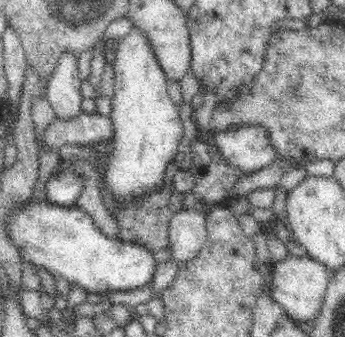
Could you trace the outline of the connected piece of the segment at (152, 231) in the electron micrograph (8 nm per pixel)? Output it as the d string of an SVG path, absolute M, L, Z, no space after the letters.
M172 163L172 165L168 167L168 173L166 173L164 185L160 187L156 193L150 194L141 202L132 202L123 208L118 208L118 206L114 204L114 200L108 196L107 192L101 191L101 196L105 206L118 220L121 242L124 244L130 243L140 245L148 249L152 254L156 254L161 249L167 249L168 227L171 217L180 210L182 206L183 195L176 191L171 193L171 190L169 189L170 185L173 183L173 178L178 171L179 167L176 163Z

